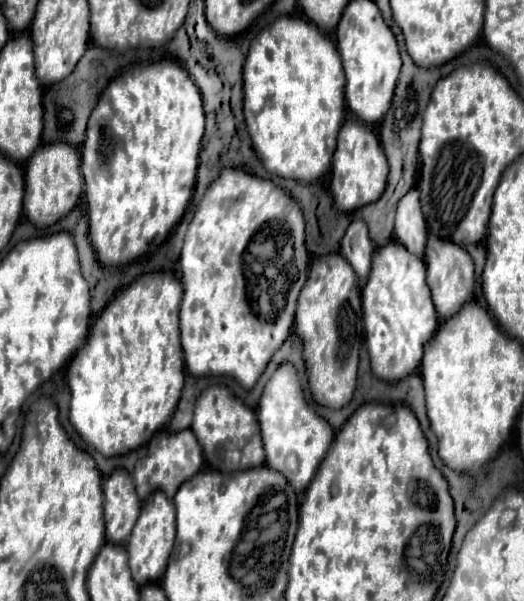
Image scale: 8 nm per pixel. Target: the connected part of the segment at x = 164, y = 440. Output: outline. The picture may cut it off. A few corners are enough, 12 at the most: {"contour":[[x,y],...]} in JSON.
{"contour":[[161,430],[135,466],[137,494],[171,500],[203,466],[191,430]]}

